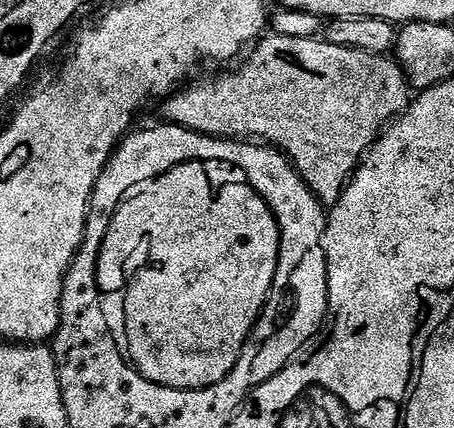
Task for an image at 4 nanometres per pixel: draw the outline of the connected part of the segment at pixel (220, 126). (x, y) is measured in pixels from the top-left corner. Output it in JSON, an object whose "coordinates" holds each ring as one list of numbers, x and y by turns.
{"coordinates":[[267,35,250,53,251,58,240,69,219,73,216,77,203,77,200,81,192,80,172,93,162,102,162,120,216,139,254,139,266,143,290,159,324,207,336,205,364,153,413,100,413,90,407,84,403,68,390,56,337,47,314,37,297,39]]}

